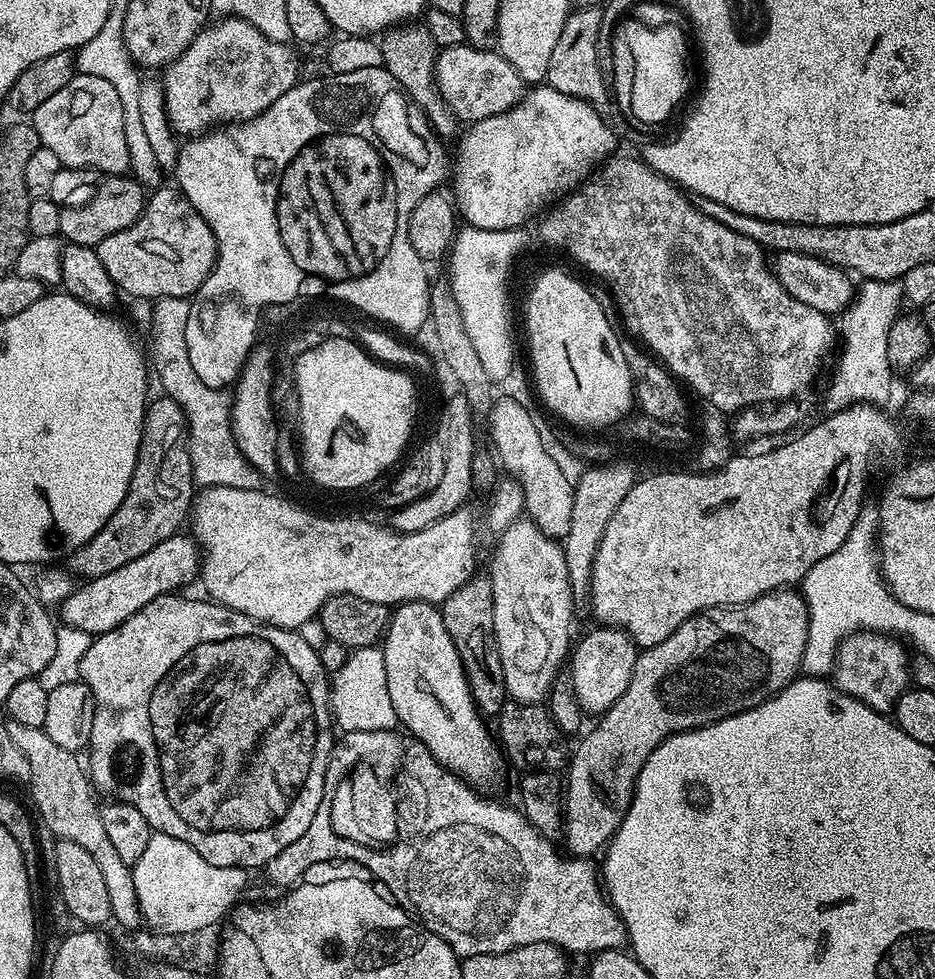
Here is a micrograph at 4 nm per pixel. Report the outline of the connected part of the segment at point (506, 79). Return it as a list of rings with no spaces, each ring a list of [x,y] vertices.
[[[467,42],[437,51],[436,85],[446,106],[460,122],[475,122],[494,114],[502,114],[513,108],[526,91],[524,79],[499,52],[473,48]]]

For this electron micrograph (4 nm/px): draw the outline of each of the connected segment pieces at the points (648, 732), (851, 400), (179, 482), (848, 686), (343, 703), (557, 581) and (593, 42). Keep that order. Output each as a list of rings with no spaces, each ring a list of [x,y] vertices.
[[[777,590],[745,604],[708,608],[694,614],[686,618],[670,638],[658,642],[653,648],[643,649],[637,655],[626,694],[597,719],[600,721],[592,729],[589,727],[579,737],[580,745],[576,752],[574,748],[566,765],[568,784],[566,780],[562,792],[563,847],[576,858],[595,857],[595,852],[599,853],[618,830],[638,774],[653,750],[676,732],[689,732],[691,728],[701,728],[756,708],[769,696],[781,692],[797,679],[802,654],[806,650],[807,633],[808,607],[803,595],[796,590]]]
[[[900,280],[859,281],[852,297],[852,303],[844,309],[838,320],[838,332],[844,335],[844,350],[836,364],[832,385],[824,404],[829,413],[841,412],[852,404],[887,405],[892,396],[894,373],[890,360],[886,358],[886,338],[890,338],[890,326],[901,315],[900,304],[905,303],[904,290]]]
[[[157,396],[144,410],[144,433],[134,478],[130,478],[130,490],[126,490],[126,498],[122,498],[122,506],[114,510],[110,522],[106,522],[90,542],[67,557],[66,568],[73,577],[85,581],[102,578],[102,574],[110,574],[126,566],[126,562],[142,558],[142,554],[154,550],[158,542],[177,535],[193,511],[198,485],[192,479],[186,414],[169,396]]]
[[[887,632],[852,633],[840,643],[830,671],[831,683],[855,700],[861,700],[867,708],[891,713],[898,698],[910,687],[910,652],[900,644],[903,643]]]
[[[379,647],[353,648],[346,658],[346,666],[330,680],[330,707],[335,727],[341,733],[354,730],[392,730],[398,721],[390,690],[386,686],[386,662]]]
[[[527,518],[513,521],[513,523],[503,529],[499,535],[500,541],[496,544],[496,553],[492,556],[492,572],[490,571],[490,579],[492,581],[492,593],[494,594],[494,634],[496,635],[498,654],[502,658],[502,678],[504,679],[504,685],[508,691],[508,696],[511,697],[515,703],[538,704],[547,697],[552,685],[557,683],[558,676],[556,676],[556,671],[558,671],[559,668],[561,671],[562,665],[569,655],[570,645],[574,640],[574,635],[572,636],[572,607],[574,607],[574,601],[572,598],[570,578],[566,570],[564,549],[557,541],[551,540],[546,534],[542,534],[542,530],[538,530],[538,526],[534,526],[532,521]]]
[[[577,7],[569,11],[562,32],[558,34],[554,52],[550,54],[550,70],[546,81],[547,87],[584,100],[596,110],[603,110],[608,104],[608,84],[600,69],[600,23],[603,20],[606,20],[606,16],[599,7]]]

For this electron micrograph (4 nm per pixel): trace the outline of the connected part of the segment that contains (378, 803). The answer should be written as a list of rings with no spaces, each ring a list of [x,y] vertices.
[[[356,770],[341,779],[339,786],[330,792],[334,830],[342,838],[373,850],[383,849],[393,843],[397,832],[396,811],[391,799],[384,797],[384,788],[386,792],[385,781],[372,770]]]

